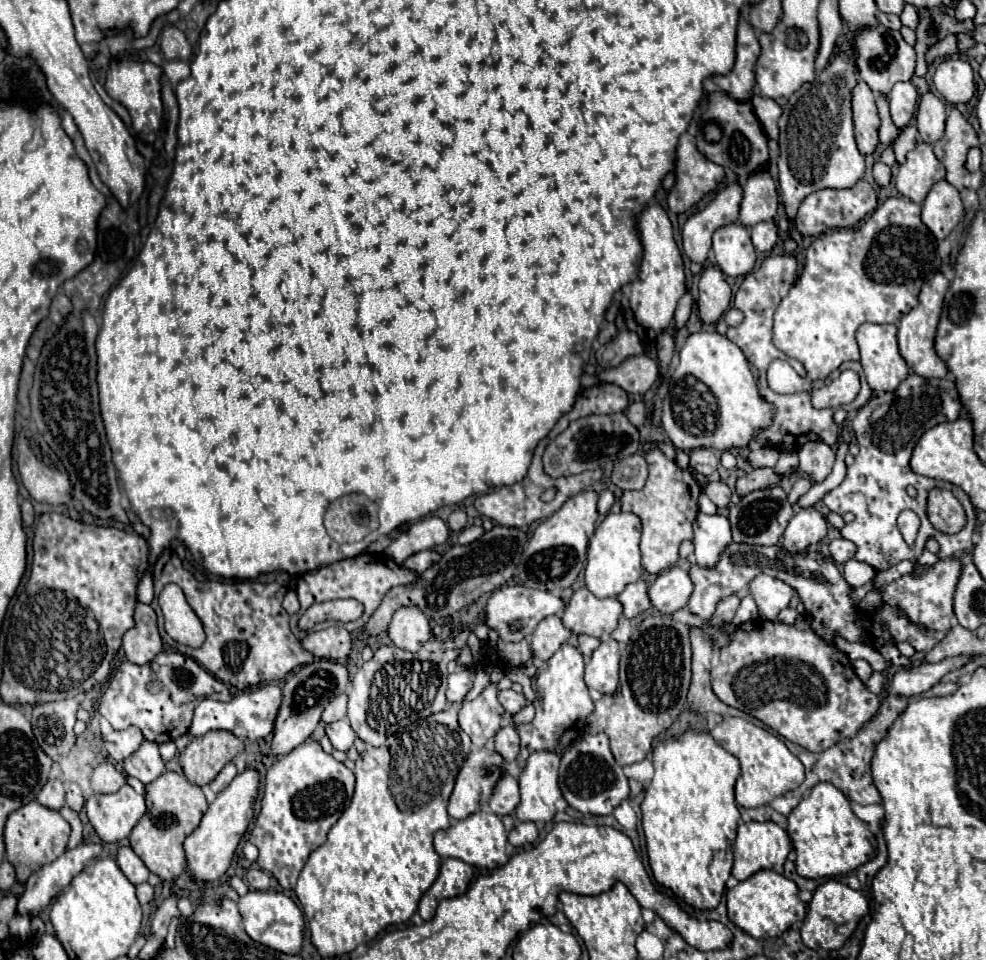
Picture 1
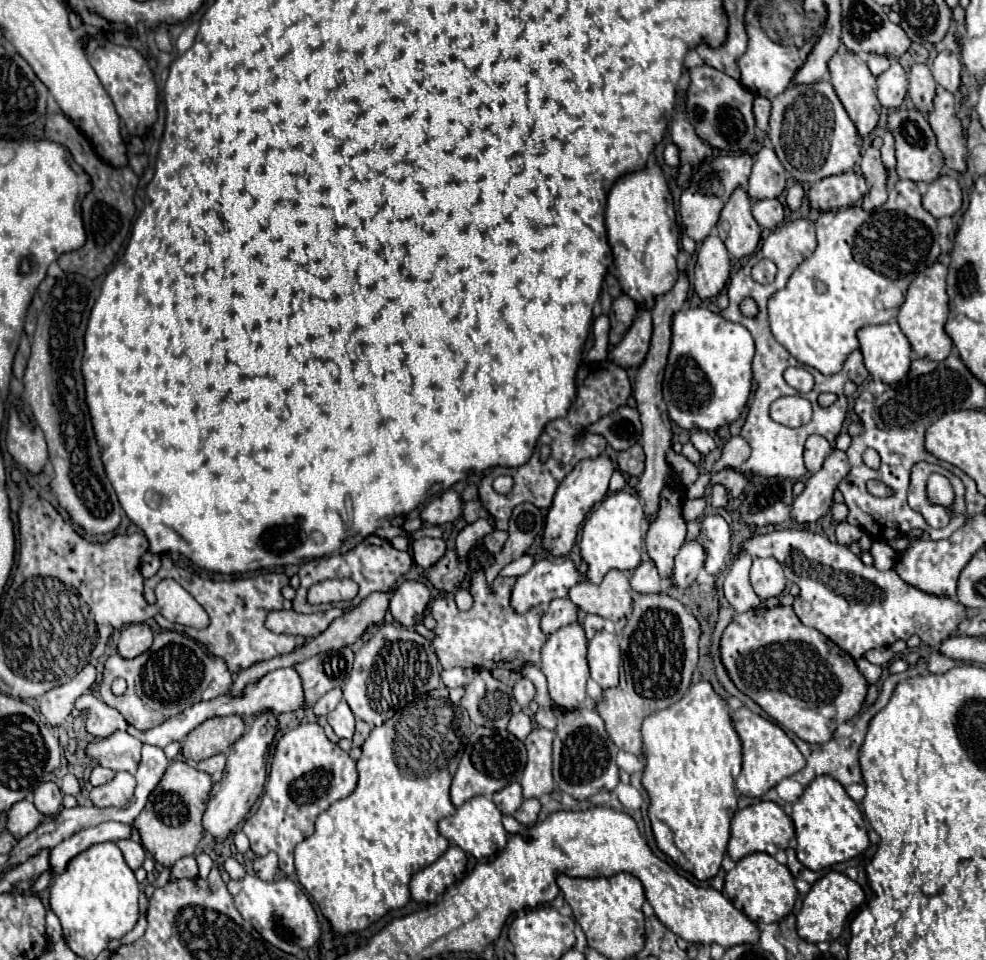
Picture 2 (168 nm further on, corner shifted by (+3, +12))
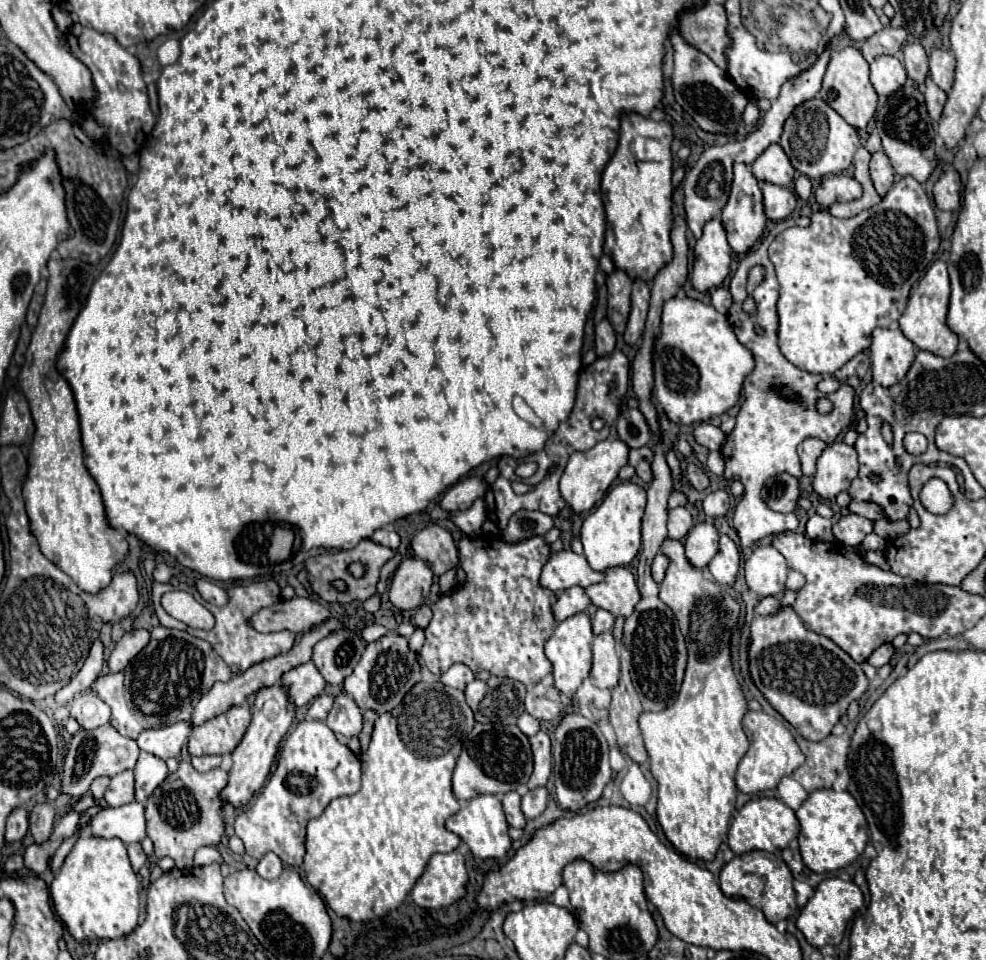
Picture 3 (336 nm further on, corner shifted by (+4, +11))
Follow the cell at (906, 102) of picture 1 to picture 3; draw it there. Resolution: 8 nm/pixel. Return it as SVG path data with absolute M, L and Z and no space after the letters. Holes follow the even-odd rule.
M883 55L871 63L871 83L879 95L889 97L889 93L901 89L905 81L907 81L907 73L899 59Z

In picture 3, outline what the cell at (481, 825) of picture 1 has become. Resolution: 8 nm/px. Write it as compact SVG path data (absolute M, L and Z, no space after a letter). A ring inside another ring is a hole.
M477 795L473 797L465 807L461 807L455 815L451 815L445 823L445 827L455 833L475 857L481 859L501 859L511 849L511 837L507 833L509 825L503 815L501 801L495 795Z

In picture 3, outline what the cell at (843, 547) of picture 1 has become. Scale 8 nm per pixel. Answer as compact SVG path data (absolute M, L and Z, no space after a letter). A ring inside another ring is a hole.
M843 515L835 525L833 525L833 535L837 541L843 545L861 545L867 533L873 531L873 521L861 517L861 515Z

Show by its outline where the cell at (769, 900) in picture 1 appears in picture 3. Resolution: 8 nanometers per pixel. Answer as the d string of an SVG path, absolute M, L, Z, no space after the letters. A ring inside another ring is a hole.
M749 851L749 853L737 855L733 861L729 861L721 869L719 883L721 883L721 891L727 897L745 899L749 905L759 909L769 923L779 923L781 919L787 919L789 915L793 915L797 911L793 875L791 875L789 867L783 861L773 859L771 855L767 855L763 851Z

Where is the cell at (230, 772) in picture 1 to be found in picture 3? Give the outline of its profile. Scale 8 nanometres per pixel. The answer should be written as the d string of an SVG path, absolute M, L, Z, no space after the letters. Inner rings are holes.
M213 755L213 757L191 757L191 765L197 769L197 771L211 771L211 769L217 769L221 765L223 757L219 755Z

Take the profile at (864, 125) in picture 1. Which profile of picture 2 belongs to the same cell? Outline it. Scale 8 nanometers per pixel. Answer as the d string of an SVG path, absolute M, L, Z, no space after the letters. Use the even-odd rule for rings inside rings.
M838 52L832 56L832 60L828 62L828 70L830 70L830 84L834 86L844 110L848 112L848 116L852 118L852 122L856 124L858 132L862 136L870 134L876 124L878 124L878 116L880 116L880 102L876 98L876 92L874 92L874 84L876 84L876 78L872 76L872 72L868 70L866 66L866 60L860 58L858 54L854 52Z

